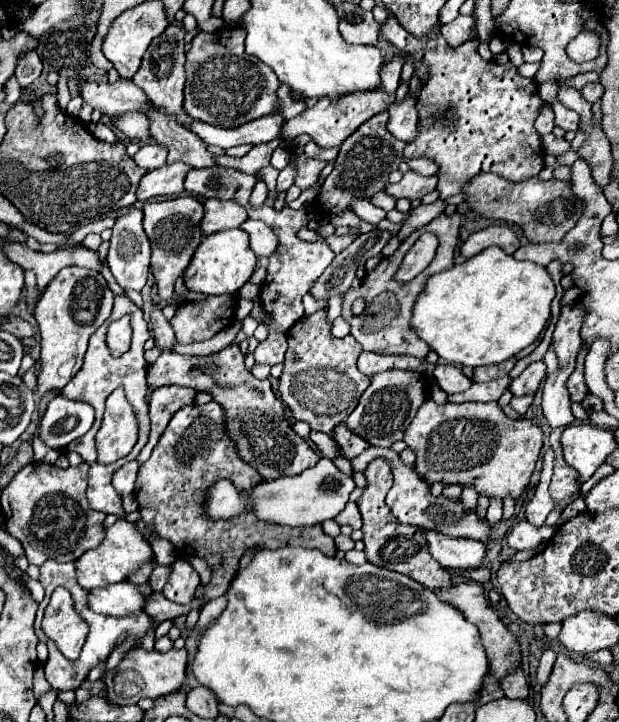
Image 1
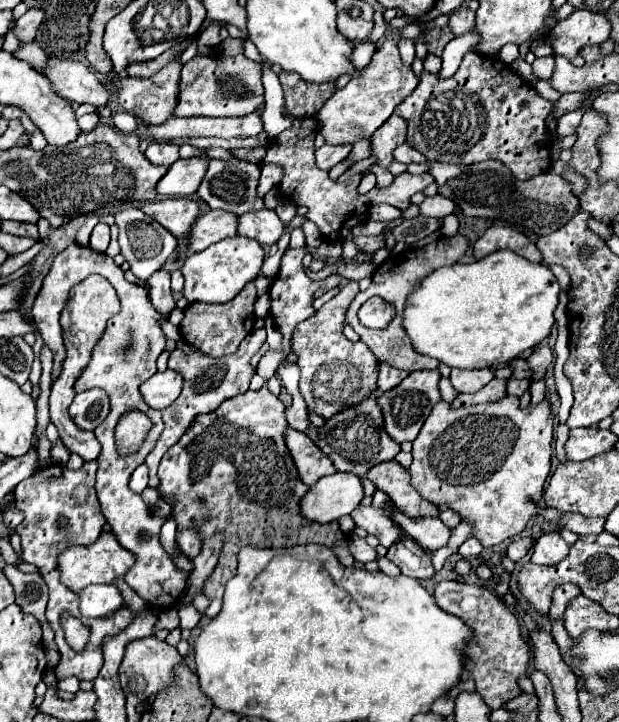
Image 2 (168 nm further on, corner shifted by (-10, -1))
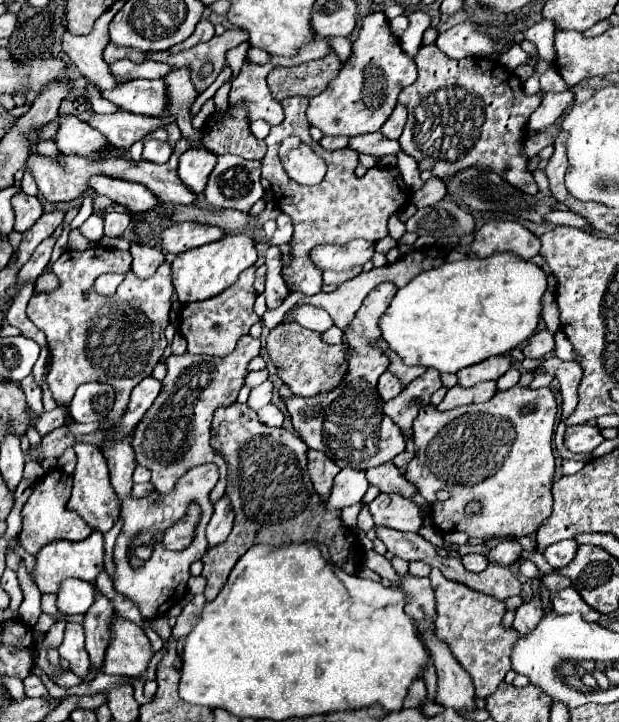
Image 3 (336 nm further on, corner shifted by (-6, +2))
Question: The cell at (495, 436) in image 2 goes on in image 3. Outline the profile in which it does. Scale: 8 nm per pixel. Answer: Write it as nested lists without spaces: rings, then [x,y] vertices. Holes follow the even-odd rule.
[[[516,384],[506,392],[496,392],[496,396],[492,396],[492,400],[484,404],[468,404],[450,412],[438,412],[432,404],[420,408],[414,420],[416,456],[408,464],[406,478],[418,486],[418,492],[430,504],[430,514],[432,522],[436,524],[436,530],[440,532],[460,530],[468,532],[470,538],[484,538],[484,540],[504,538],[508,534],[522,538],[536,532],[540,524],[544,524],[544,520],[548,520],[548,516],[552,514],[552,480],[556,472],[556,458],[552,448],[554,426],[556,426],[556,400],[550,388],[532,390]],[[524,406],[534,406],[536,410],[532,414],[522,414]],[[478,420],[484,420],[484,428],[476,424]],[[480,442],[484,446],[480,446]],[[438,490],[448,490],[450,498],[446,502],[438,502],[436,500]],[[472,500],[478,500],[482,504],[482,514],[468,518],[464,514],[464,508]]]

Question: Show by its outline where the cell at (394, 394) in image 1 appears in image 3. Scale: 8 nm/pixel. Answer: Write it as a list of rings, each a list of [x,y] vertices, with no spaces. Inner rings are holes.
[[[428,368],[420,378],[416,378],[412,384],[406,386],[396,398],[388,400],[384,404],[384,414],[392,418],[394,424],[398,424],[402,430],[412,428],[412,422],[422,406],[430,404],[430,396],[442,386],[440,372],[434,368]]]

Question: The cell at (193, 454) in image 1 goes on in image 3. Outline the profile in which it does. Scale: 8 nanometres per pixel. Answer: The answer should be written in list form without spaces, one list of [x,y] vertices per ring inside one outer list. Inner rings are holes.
[[[232,404],[228,408],[218,408],[214,414],[214,422],[212,422],[212,446],[218,454],[222,454],[222,458],[228,464],[228,486],[226,486],[226,496],[232,502],[232,508],[236,512],[236,520],[234,520],[234,528],[230,532],[230,536],[226,538],[224,546],[222,546],[222,558],[216,558],[218,562],[222,562],[220,566],[210,564],[204,566],[202,576],[208,580],[204,596],[206,600],[214,600],[218,596],[218,592],[222,590],[222,586],[228,580],[230,570],[234,568],[236,560],[240,560],[240,556],[244,552],[248,552],[248,548],[252,548],[254,544],[272,544],[272,546],[282,546],[282,544],[292,544],[292,542],[318,542],[318,544],[326,544],[332,556],[332,562],[342,568],[348,574],[354,574],[360,566],[362,566],[362,556],[364,556],[364,548],[358,548],[358,540],[356,534],[350,530],[346,530],[346,526],[342,524],[340,512],[328,512],[324,508],[324,500],[320,500],[320,496],[316,494],[316,490],[312,488],[310,476],[308,476],[308,446],[294,434],[290,434],[284,428],[268,428],[262,422],[258,422],[256,412],[248,408],[248,404]]]

